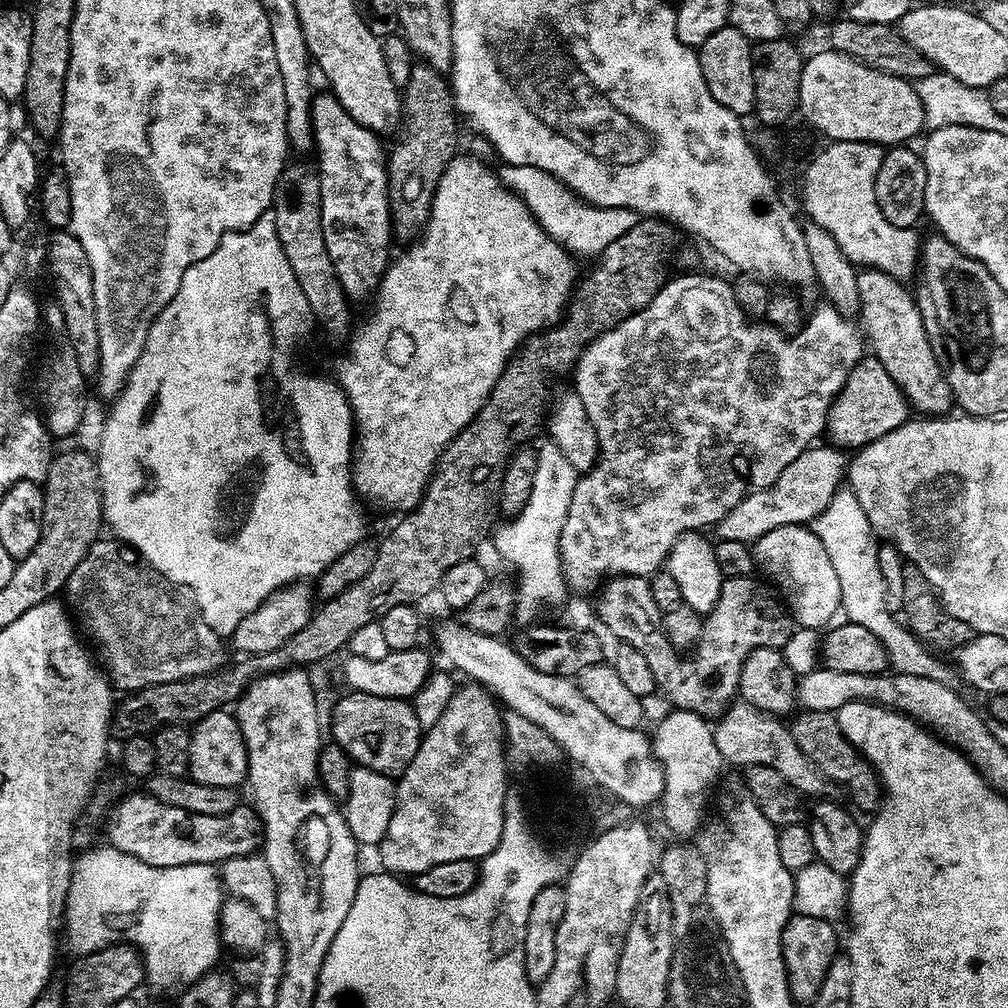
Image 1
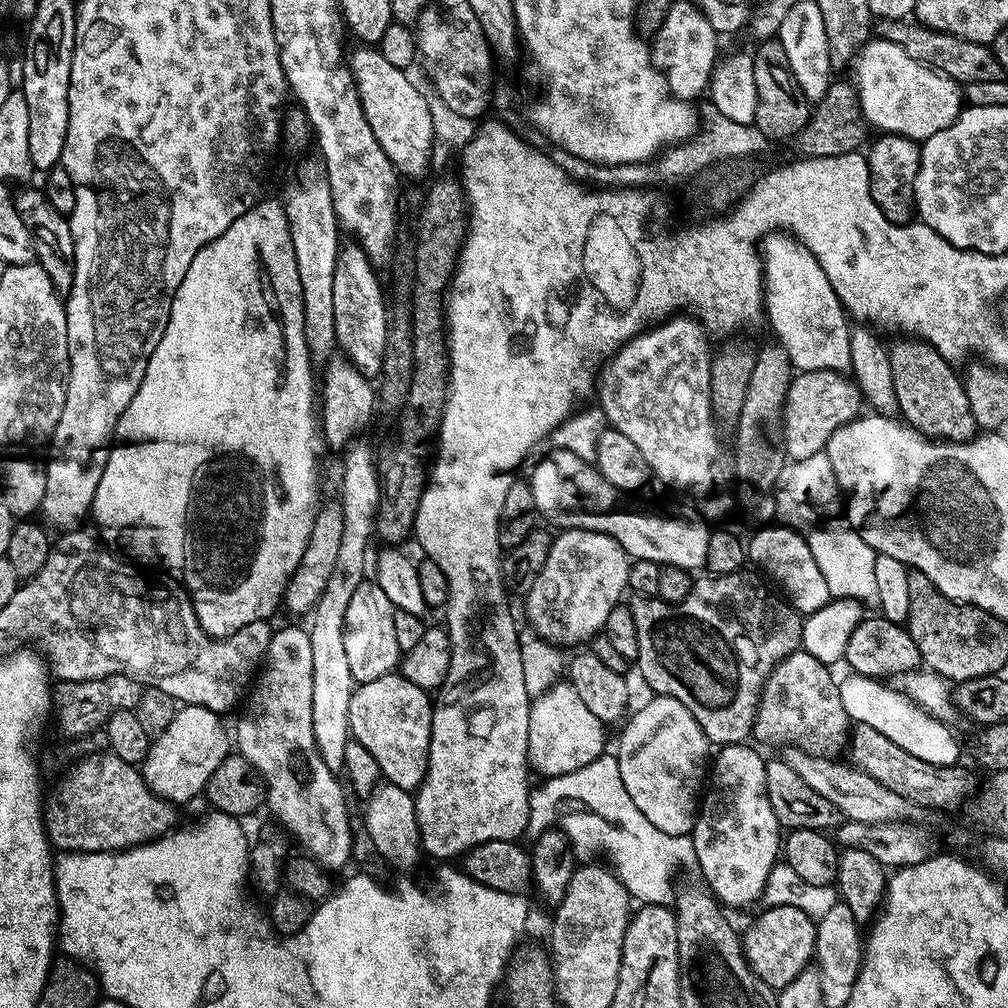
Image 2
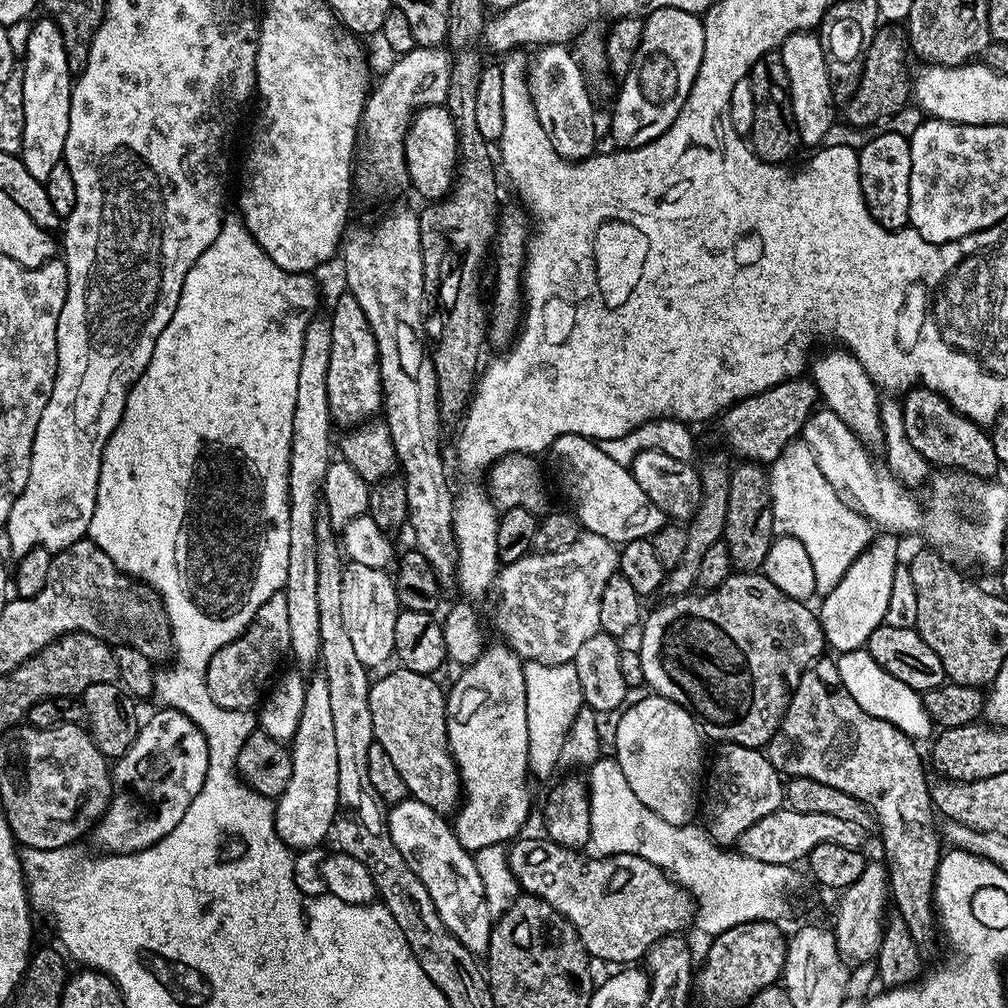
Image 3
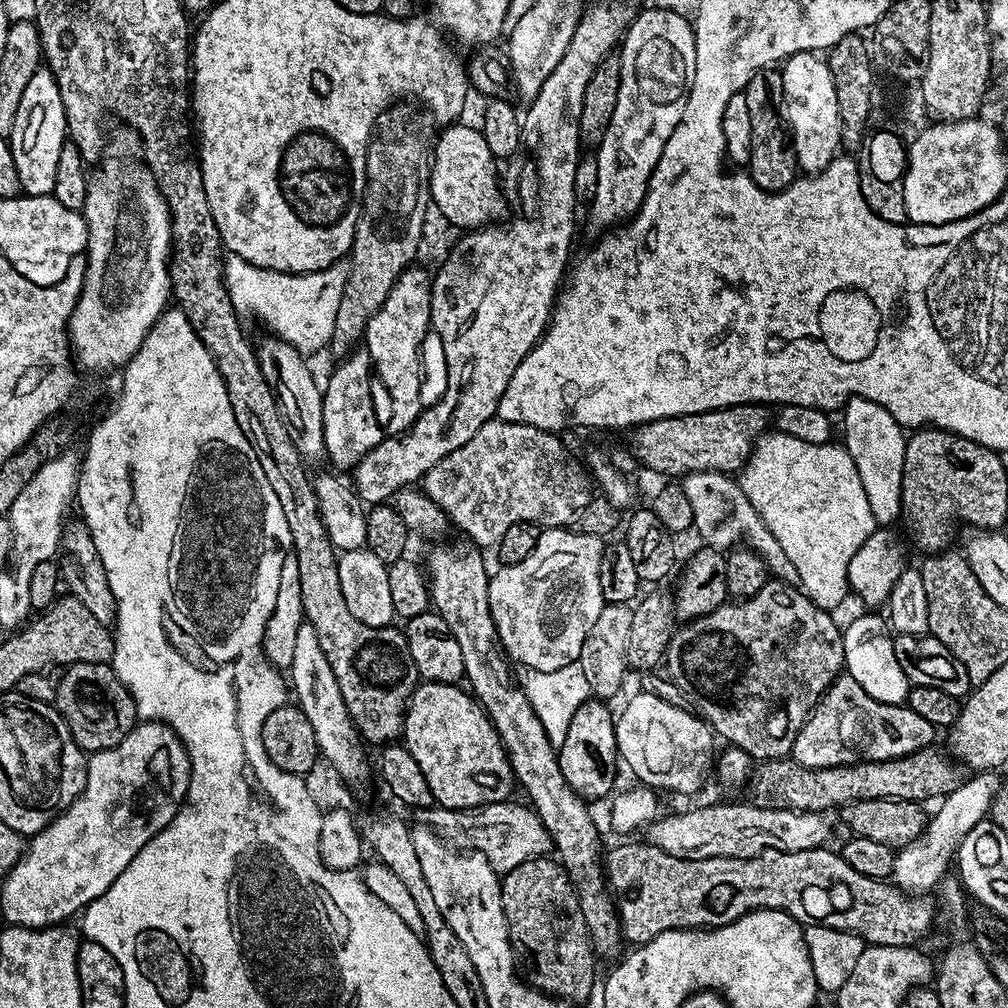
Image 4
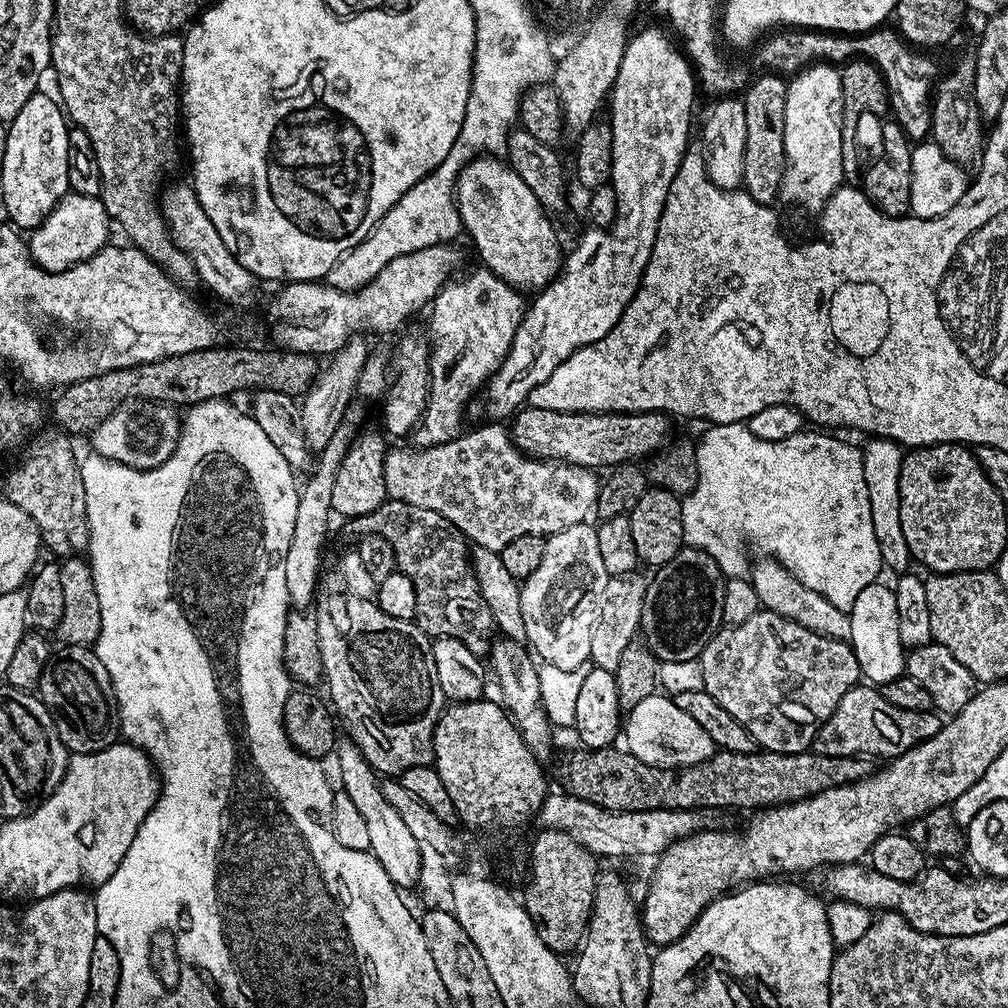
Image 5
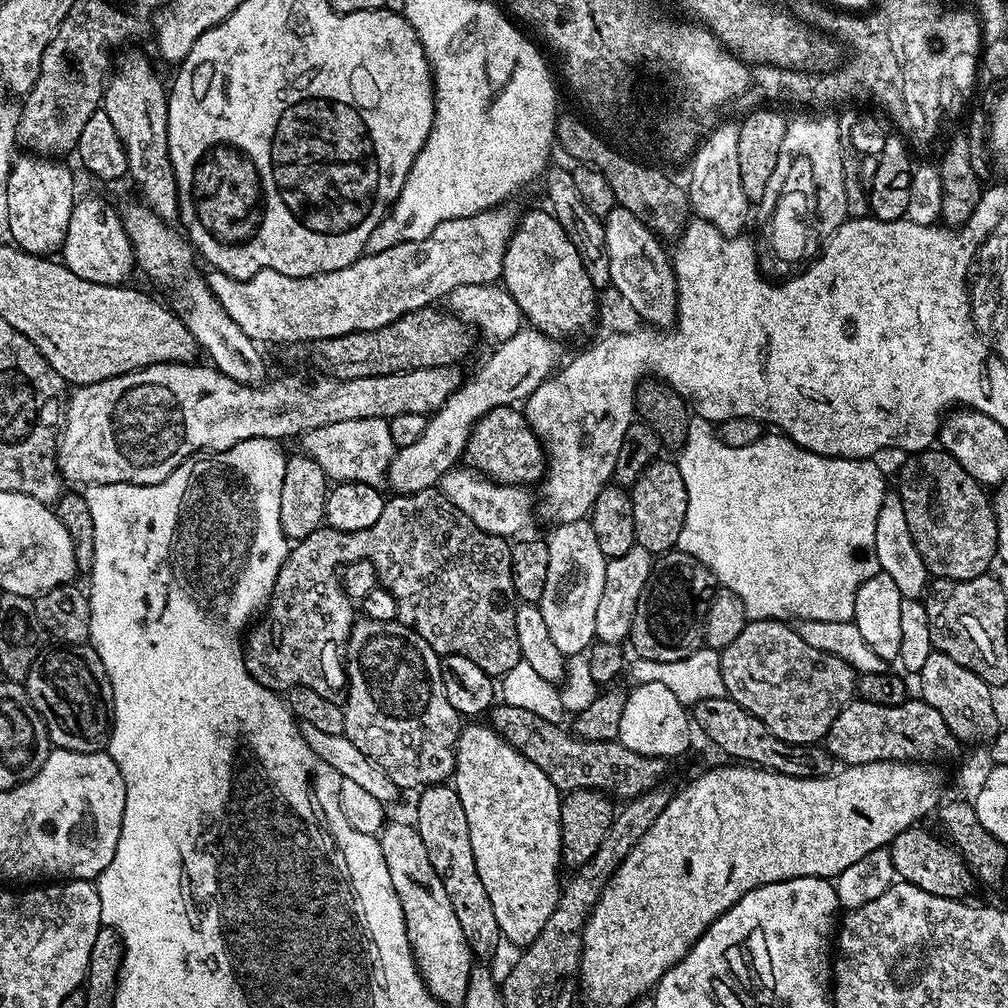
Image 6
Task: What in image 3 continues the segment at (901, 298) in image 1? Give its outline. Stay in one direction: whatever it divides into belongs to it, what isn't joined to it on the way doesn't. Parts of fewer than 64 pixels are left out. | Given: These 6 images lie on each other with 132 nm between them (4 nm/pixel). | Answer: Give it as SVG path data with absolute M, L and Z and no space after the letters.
M917 386L903 397L906 435L910 443L940 470L973 472L975 476L995 477L1001 471L998 454L994 454L994 442L991 435L981 425L966 418L956 407L940 393Z

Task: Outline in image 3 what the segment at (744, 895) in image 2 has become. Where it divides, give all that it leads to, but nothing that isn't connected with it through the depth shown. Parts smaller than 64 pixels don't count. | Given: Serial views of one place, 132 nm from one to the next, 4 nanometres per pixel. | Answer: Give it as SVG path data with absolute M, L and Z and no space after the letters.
M721 743L717 748L720 749L717 750L713 760L711 757L710 767L706 772L706 787L702 792L702 824L717 845L735 845L739 841L740 835L746 830L750 830L750 826L754 826L754 822L766 818L766 814L776 812L782 807L786 800L786 784L781 773L776 771L761 749L726 743Z

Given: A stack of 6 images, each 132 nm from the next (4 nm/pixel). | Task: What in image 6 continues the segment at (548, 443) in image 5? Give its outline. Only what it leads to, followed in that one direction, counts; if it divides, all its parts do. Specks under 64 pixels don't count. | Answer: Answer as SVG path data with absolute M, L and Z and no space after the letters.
M505 406L490 410L472 428L466 449L466 460L476 471L484 473L489 480L498 484L518 484L532 486L532 483L543 481L546 475L546 453L543 443L536 437L536 431L528 425L528 418L516 406Z

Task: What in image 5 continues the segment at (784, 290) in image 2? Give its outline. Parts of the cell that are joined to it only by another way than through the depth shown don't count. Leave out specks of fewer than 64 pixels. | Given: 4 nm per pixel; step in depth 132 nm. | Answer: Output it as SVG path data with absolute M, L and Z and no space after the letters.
M872 438L867 441L868 445L863 445L864 473L866 474L866 486L870 490L870 522L874 522L874 535L878 537L878 550L884 559L885 569L893 568L896 574L904 574L909 571L908 564L913 563L912 552L906 546L906 534L902 534L902 518L900 517L900 495L898 494L898 478L902 470L904 452L901 445L895 440L883 438Z

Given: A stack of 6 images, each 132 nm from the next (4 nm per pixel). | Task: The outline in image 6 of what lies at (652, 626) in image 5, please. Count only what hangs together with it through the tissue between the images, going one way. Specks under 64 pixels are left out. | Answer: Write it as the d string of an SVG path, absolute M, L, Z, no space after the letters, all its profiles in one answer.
M679 550L665 552L653 563L648 587L638 598L630 645L642 659L676 664L705 647L706 610L717 587L716 577L698 558Z

